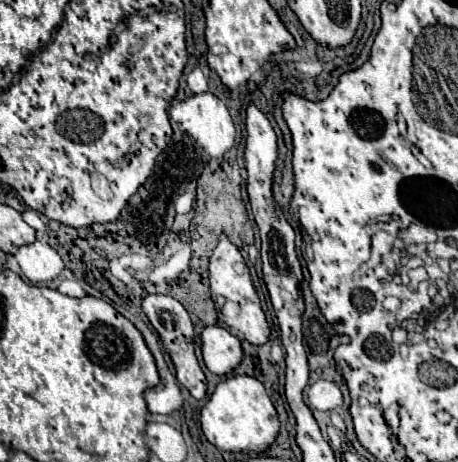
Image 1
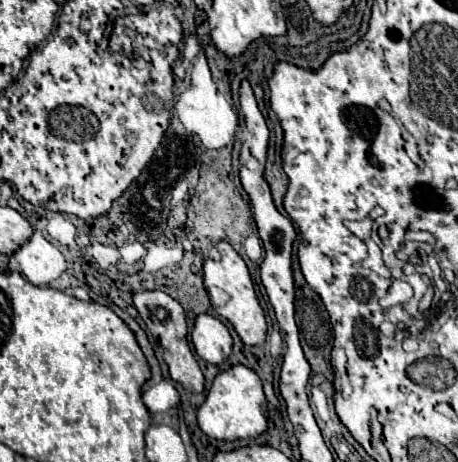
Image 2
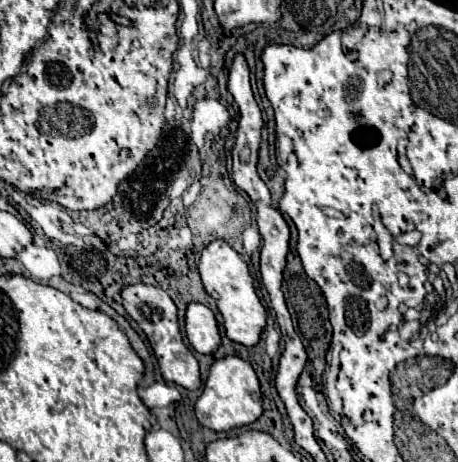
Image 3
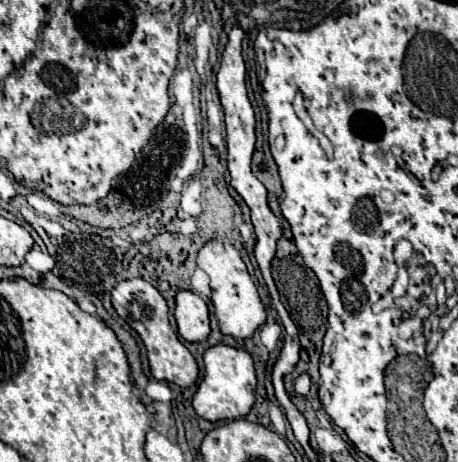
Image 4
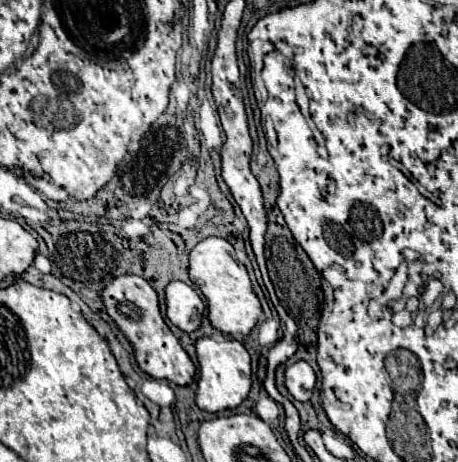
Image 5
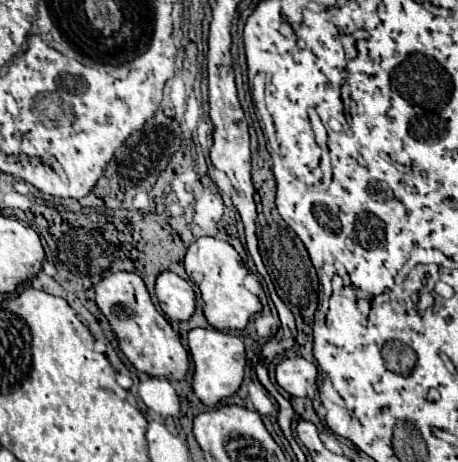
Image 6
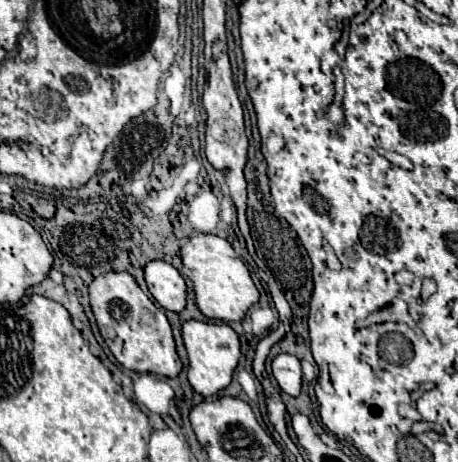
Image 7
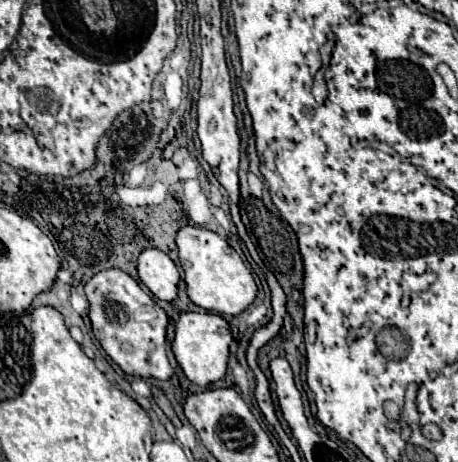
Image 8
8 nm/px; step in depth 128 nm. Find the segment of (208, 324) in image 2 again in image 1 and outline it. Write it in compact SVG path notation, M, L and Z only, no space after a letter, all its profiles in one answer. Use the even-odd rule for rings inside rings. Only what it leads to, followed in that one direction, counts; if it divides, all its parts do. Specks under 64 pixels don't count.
M206 326L200 334L200 344L202 360L214 374L228 374L242 360L240 340L220 326Z

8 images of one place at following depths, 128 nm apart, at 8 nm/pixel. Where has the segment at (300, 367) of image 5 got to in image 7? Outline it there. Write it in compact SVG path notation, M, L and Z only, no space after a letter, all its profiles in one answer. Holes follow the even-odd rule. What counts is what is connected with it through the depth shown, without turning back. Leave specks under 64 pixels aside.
M278 354L272 360L272 374L278 382L278 386L282 388L282 392L286 392L288 396L298 396L300 388L302 388L302 368L300 368L300 360L292 354Z

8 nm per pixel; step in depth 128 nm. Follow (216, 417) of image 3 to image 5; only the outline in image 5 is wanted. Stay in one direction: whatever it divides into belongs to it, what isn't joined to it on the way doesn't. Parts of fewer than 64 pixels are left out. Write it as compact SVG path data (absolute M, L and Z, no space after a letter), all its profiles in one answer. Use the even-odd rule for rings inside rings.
M202 336L196 340L196 354L200 364L196 404L206 412L220 412L224 408L236 408L250 392L252 372L250 372L250 354L238 340L214 340Z

